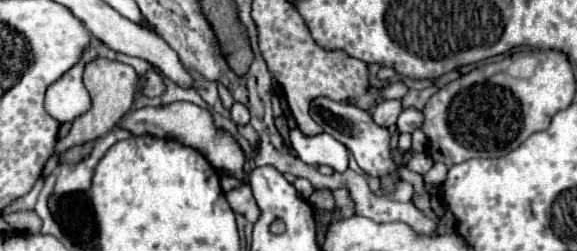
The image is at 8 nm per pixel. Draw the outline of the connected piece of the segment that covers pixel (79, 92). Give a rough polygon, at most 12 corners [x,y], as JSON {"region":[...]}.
{"region":[[100,39],[46,91],[46,111],[72,123],[90,107],[84,67],[98,57]]}

